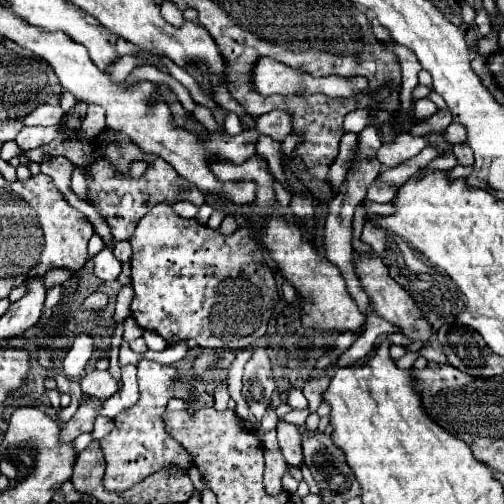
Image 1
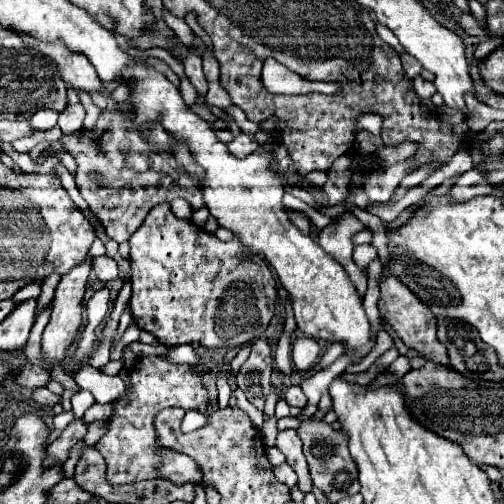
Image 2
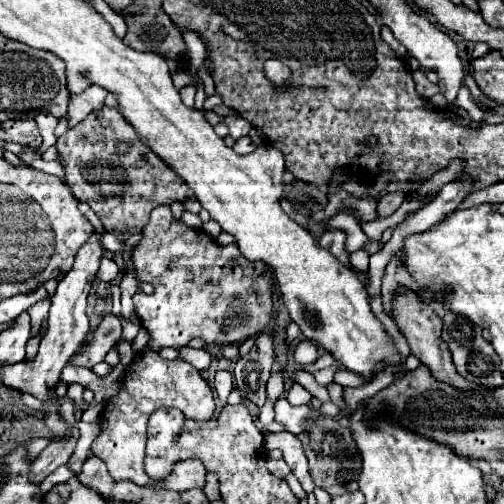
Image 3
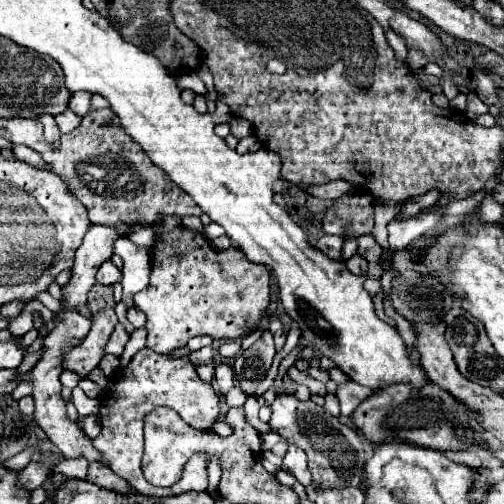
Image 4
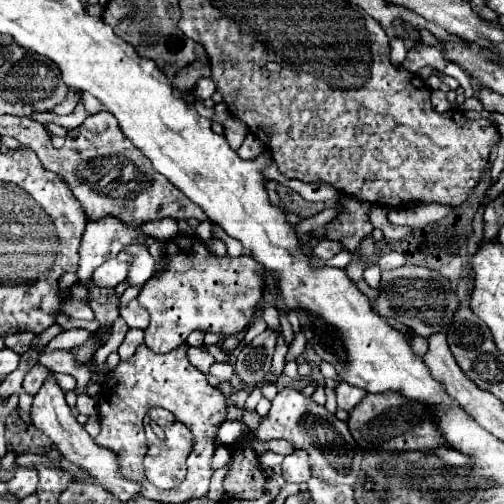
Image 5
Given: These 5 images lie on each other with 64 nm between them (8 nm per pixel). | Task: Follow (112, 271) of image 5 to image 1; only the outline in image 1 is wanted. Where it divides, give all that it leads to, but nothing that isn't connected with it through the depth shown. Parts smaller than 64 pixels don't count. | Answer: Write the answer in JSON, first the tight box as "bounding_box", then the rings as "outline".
{"bounding_box":[92,246,122,282],"outline":[[[104,246],[104,248],[92,258],[92,262],[94,262],[94,274],[96,274],[100,280],[104,280],[104,282],[116,280],[116,278],[120,276],[120,272],[122,272],[122,264],[114,258],[114,254],[112,254],[112,250],[110,250],[108,246]]]}

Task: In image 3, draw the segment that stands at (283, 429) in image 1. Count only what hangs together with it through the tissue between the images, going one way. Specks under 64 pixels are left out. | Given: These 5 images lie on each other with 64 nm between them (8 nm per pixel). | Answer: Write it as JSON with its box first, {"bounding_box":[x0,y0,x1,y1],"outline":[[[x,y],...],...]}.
{"bounding_box":[266,432,314,494],"outline":[[[276,432],[266,436],[266,448],[278,448],[284,454],[284,460],[288,462],[288,466],[292,468],[294,476],[300,480],[302,488],[310,494],[314,490],[314,482],[312,476],[308,472],[308,460],[304,456],[304,448],[300,444],[300,440],[296,436],[292,436],[292,432]]]}

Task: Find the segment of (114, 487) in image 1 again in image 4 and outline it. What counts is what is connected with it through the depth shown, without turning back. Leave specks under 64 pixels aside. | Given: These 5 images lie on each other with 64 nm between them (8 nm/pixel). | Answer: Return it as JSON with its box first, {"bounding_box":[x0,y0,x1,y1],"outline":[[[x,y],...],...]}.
{"bounding_box":[92,348,218,497],"outline":[[[150,348],[140,350],[126,368],[122,368],[114,376],[112,384],[112,397],[105,399],[99,411],[101,432],[92,440],[94,448],[100,450],[102,462],[120,478],[128,480],[130,486],[140,494],[152,497],[166,497],[170,495],[184,494],[190,490],[206,490],[208,478],[206,478],[206,466],[208,456],[202,452],[194,454],[188,464],[182,470],[182,478],[171,487],[156,487],[150,484],[142,476],[140,460],[144,450],[144,436],[142,436],[142,422],[152,408],[168,406],[176,412],[188,412],[188,416],[200,416],[200,420],[208,420],[208,430],[212,422],[218,416],[218,394],[214,388],[200,380],[196,368],[188,360],[188,356],[182,358],[170,358],[166,354],[156,354]]]}

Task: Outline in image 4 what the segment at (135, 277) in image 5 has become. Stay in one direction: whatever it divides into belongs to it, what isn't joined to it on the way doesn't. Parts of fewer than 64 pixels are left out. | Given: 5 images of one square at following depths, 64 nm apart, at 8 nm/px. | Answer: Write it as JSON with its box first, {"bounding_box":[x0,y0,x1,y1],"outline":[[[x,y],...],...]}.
{"bounding_box":[114,238,150,308],"outline":[[[118,238],[114,242],[114,254],[118,254],[124,262],[122,270],[122,302],[130,308],[134,304],[134,296],[140,290],[148,288],[150,274],[150,246],[136,246],[128,238]]]}

